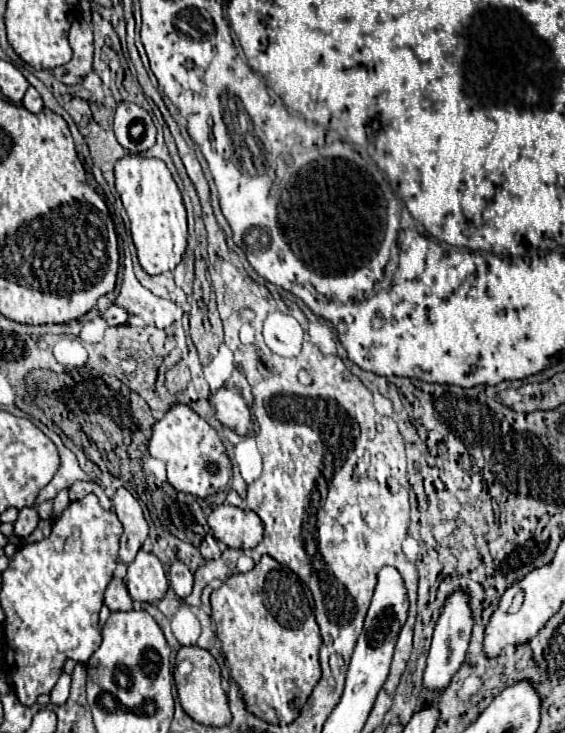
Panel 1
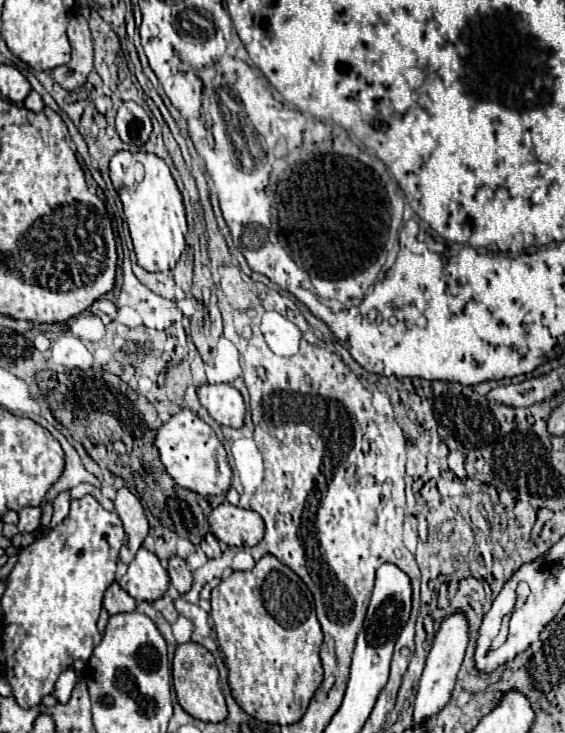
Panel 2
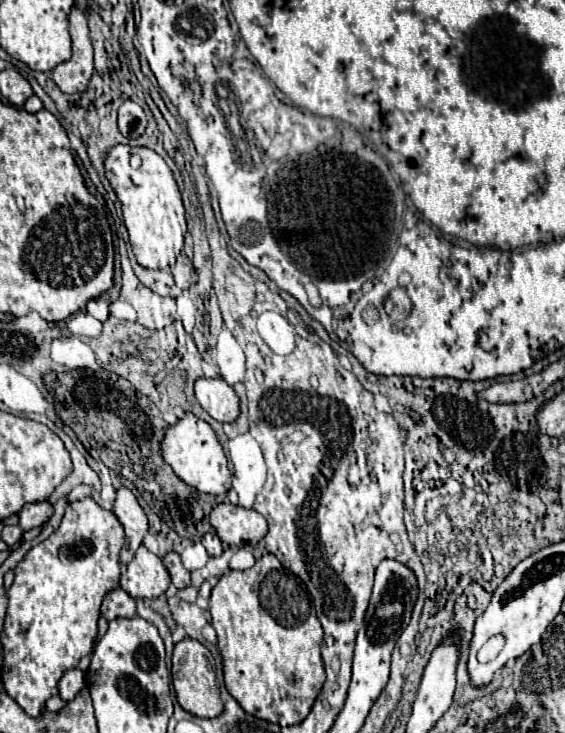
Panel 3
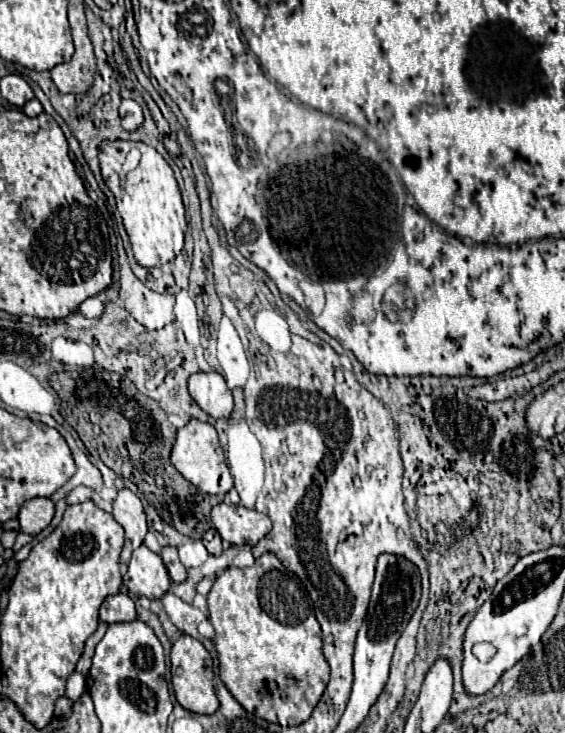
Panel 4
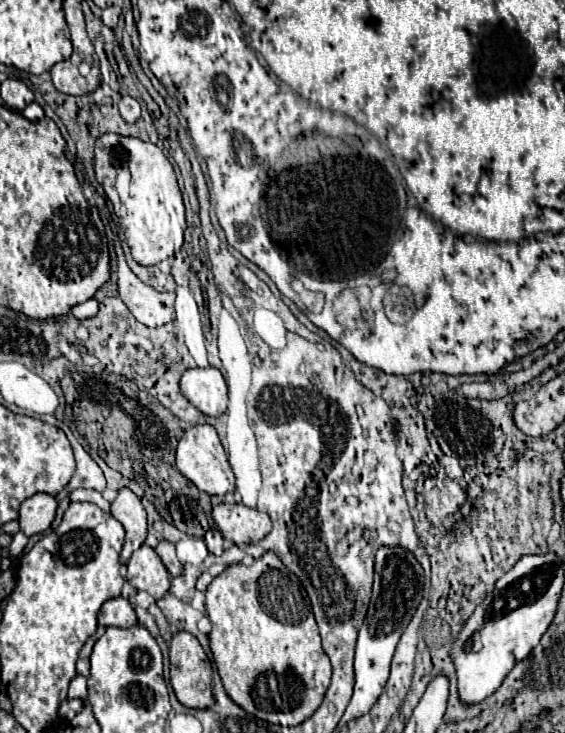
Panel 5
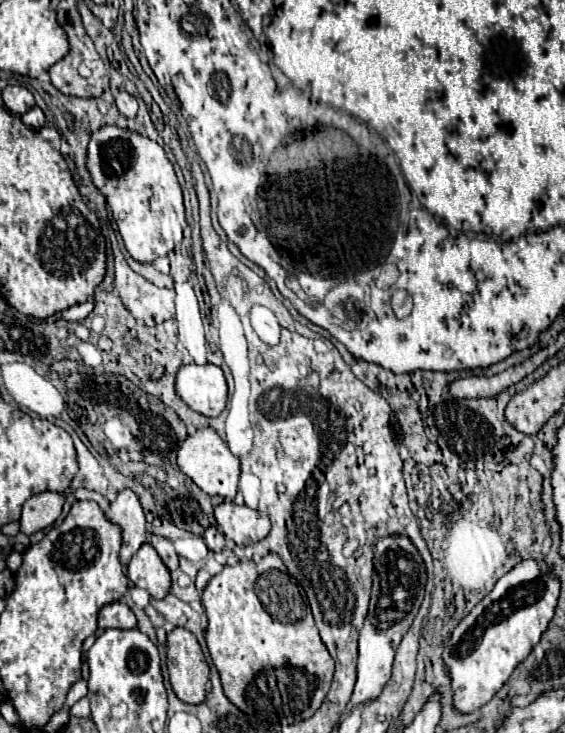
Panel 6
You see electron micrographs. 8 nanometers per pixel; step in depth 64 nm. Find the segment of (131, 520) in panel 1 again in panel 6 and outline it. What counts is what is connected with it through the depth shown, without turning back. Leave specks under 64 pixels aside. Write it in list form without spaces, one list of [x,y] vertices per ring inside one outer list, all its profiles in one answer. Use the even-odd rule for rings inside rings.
[[[132,490],[118,492],[116,500],[110,504],[106,516],[122,528],[122,548],[120,562],[128,564],[132,554],[146,542],[146,516]]]

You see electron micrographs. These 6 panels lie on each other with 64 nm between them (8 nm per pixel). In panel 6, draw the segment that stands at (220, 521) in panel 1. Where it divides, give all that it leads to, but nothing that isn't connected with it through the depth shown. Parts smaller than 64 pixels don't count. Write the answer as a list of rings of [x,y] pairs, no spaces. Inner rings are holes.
[[[222,502],[214,508],[214,518],[222,534],[234,540],[238,546],[246,546],[250,542],[258,542],[268,536],[270,520],[266,514],[252,510],[248,506]]]

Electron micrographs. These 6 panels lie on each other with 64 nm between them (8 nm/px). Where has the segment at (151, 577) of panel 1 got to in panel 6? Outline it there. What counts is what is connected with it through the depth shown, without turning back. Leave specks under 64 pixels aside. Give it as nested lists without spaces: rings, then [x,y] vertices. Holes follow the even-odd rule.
[[[142,544],[128,564],[128,578],[146,588],[152,598],[164,598],[170,592],[170,570],[150,544]]]

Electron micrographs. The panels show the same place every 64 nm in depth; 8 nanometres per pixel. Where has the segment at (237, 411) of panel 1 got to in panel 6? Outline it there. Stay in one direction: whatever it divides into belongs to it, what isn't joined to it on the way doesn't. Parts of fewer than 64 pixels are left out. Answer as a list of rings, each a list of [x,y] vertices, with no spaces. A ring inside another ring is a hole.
[[[188,364],[176,374],[178,396],[204,416],[218,416],[226,408],[226,378],[214,364]]]

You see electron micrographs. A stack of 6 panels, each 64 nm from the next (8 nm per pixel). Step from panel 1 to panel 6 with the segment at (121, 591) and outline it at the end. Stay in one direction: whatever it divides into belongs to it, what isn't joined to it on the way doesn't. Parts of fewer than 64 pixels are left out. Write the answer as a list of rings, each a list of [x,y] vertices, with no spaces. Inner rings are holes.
[[[116,600],[106,604],[100,614],[98,614],[98,626],[108,630],[108,628],[120,628],[120,630],[128,630],[136,626],[136,616],[134,612],[128,608],[126,602]]]

